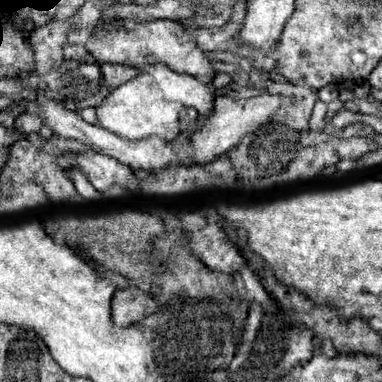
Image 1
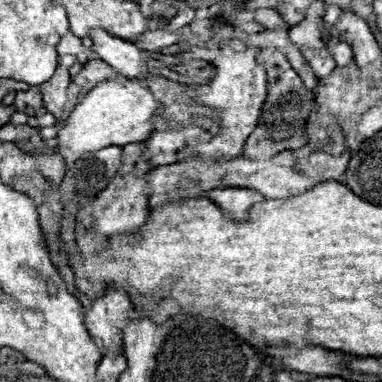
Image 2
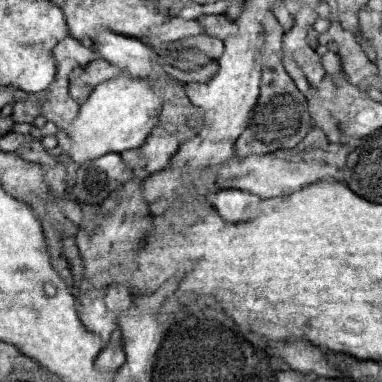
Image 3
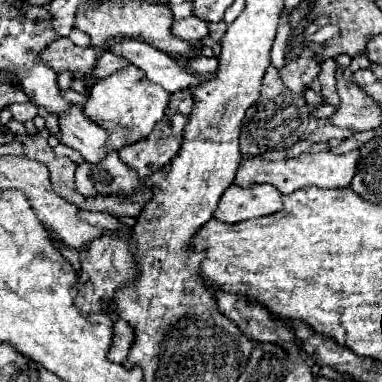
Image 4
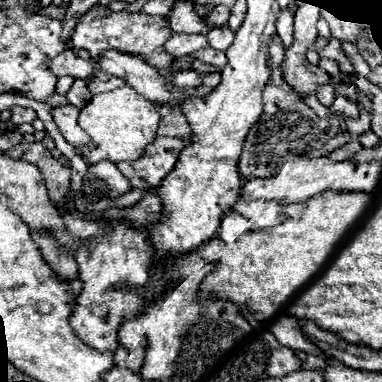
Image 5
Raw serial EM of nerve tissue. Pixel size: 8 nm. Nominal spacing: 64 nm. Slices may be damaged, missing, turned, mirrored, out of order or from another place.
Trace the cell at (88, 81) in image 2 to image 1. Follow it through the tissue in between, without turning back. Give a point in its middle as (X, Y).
(116, 75)

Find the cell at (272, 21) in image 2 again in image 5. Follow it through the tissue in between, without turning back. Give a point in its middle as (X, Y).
(290, 139)

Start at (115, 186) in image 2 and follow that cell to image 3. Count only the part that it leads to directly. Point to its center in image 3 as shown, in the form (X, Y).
(111, 237)

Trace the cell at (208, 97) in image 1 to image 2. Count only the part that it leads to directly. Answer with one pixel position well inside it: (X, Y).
(124, 59)

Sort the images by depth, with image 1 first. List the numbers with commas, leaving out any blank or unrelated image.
1, 4, 5, 3, 2

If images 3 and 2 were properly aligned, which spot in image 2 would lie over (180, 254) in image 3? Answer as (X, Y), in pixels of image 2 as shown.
(175, 252)

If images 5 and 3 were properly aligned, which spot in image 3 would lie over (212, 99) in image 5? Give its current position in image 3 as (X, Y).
(213, 83)

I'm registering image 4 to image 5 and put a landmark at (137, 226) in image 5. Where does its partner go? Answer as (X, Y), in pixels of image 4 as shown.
(131, 220)

